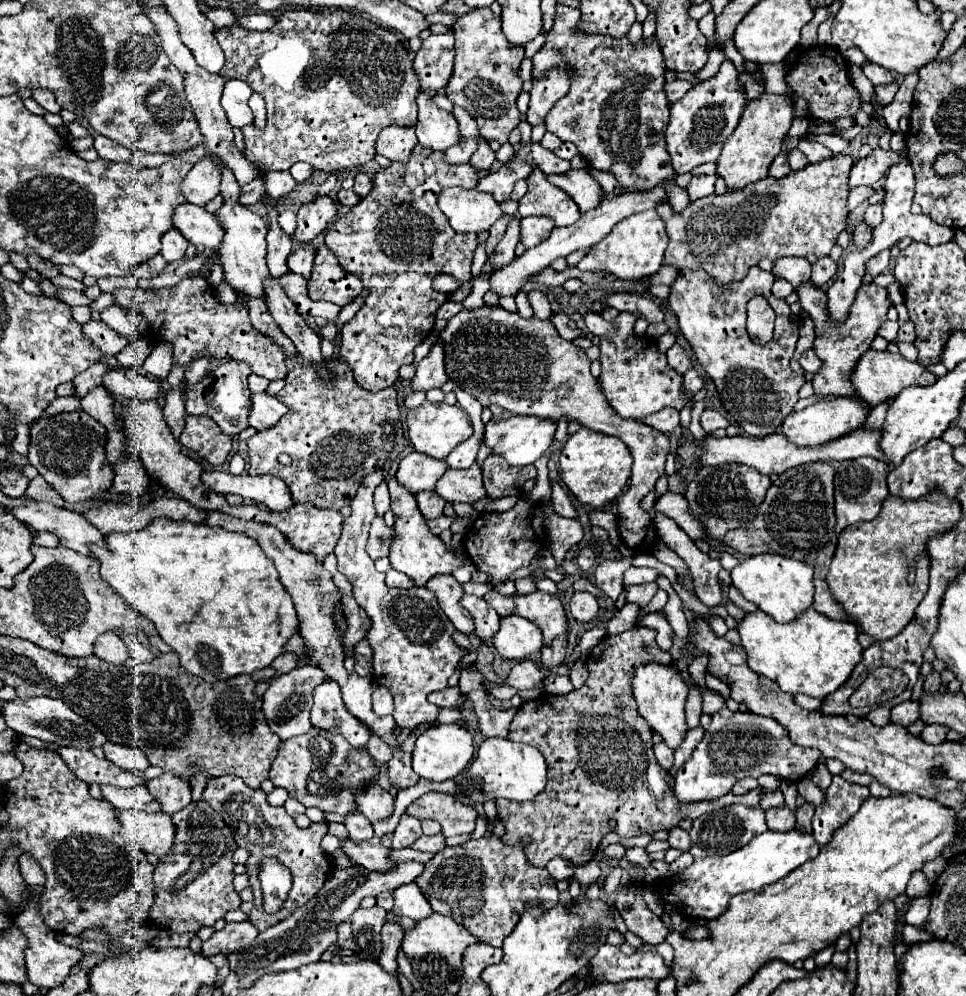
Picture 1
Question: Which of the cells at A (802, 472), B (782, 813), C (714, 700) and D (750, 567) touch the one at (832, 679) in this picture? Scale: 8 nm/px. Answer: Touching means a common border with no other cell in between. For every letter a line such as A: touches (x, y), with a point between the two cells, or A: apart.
A: touches (831, 618)
B: apart
C: apart
D: touches (781, 622)

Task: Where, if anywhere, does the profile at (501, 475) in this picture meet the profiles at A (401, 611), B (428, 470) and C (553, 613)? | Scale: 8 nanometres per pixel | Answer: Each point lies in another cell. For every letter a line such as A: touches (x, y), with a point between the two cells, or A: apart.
A: apart
B: apart
C: apart

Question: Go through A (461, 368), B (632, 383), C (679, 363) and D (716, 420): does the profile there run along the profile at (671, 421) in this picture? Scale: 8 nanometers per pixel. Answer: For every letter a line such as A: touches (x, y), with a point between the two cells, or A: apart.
A: touches (653, 427)
B: touches (659, 411)
C: apart
D: apart

